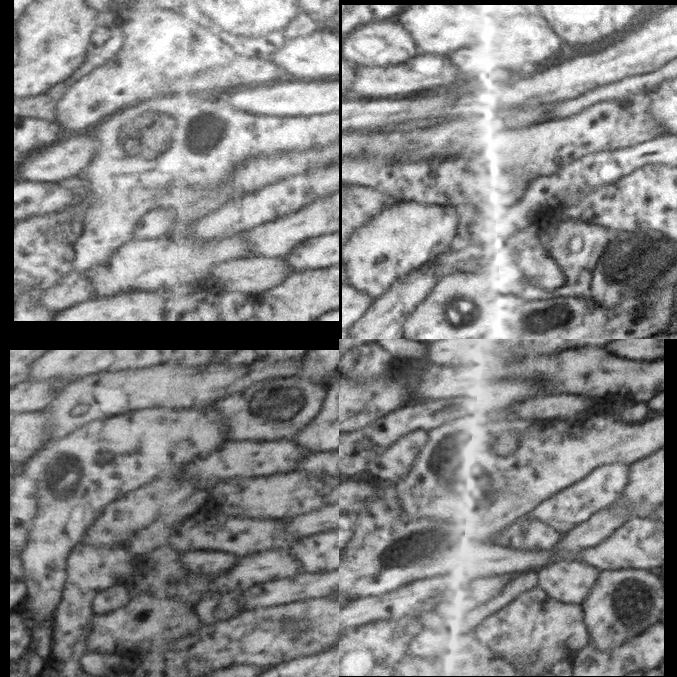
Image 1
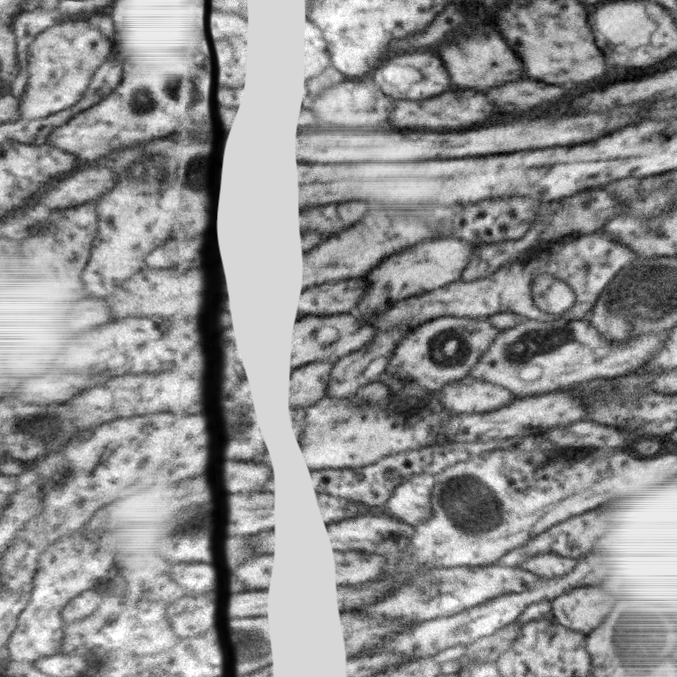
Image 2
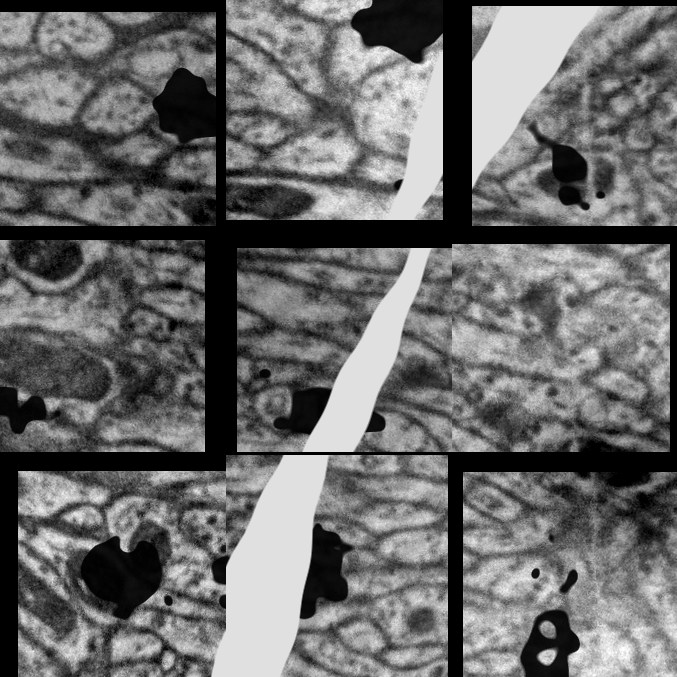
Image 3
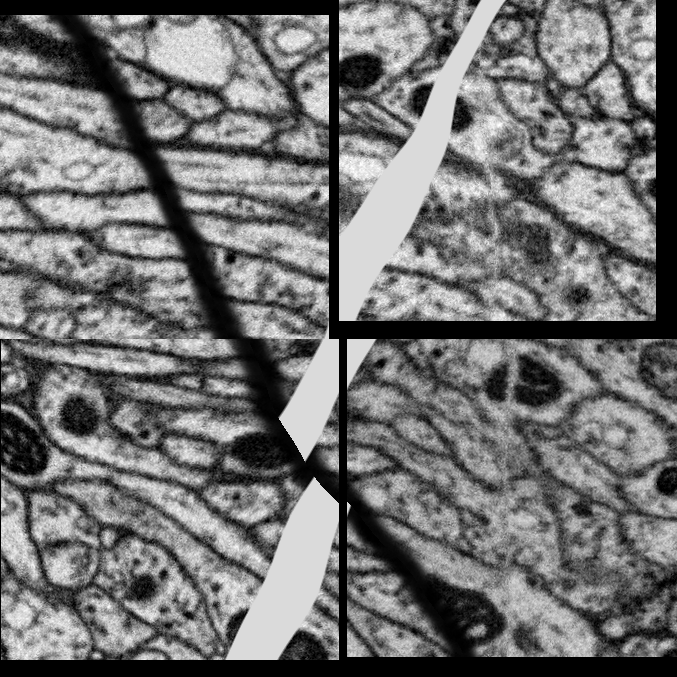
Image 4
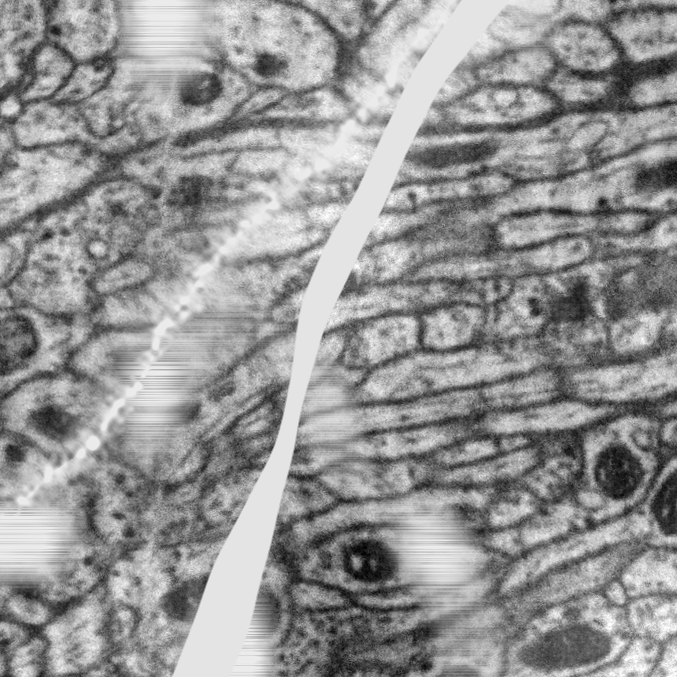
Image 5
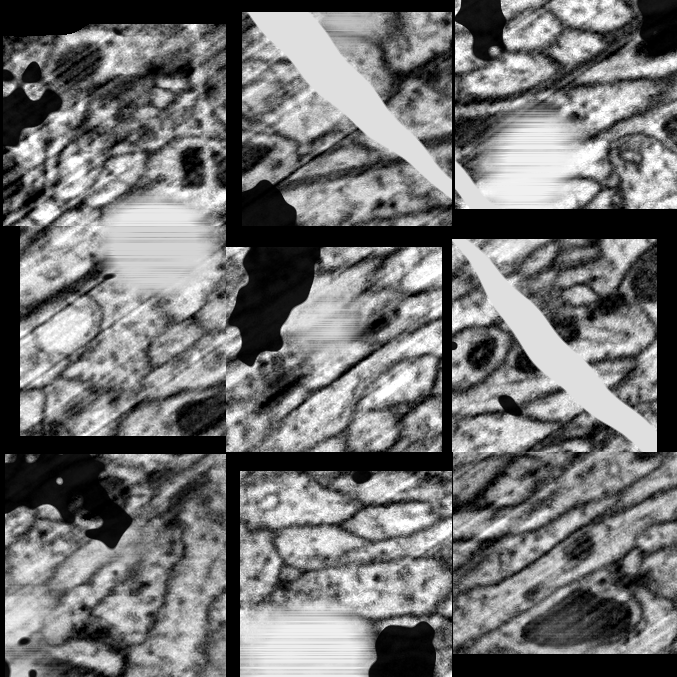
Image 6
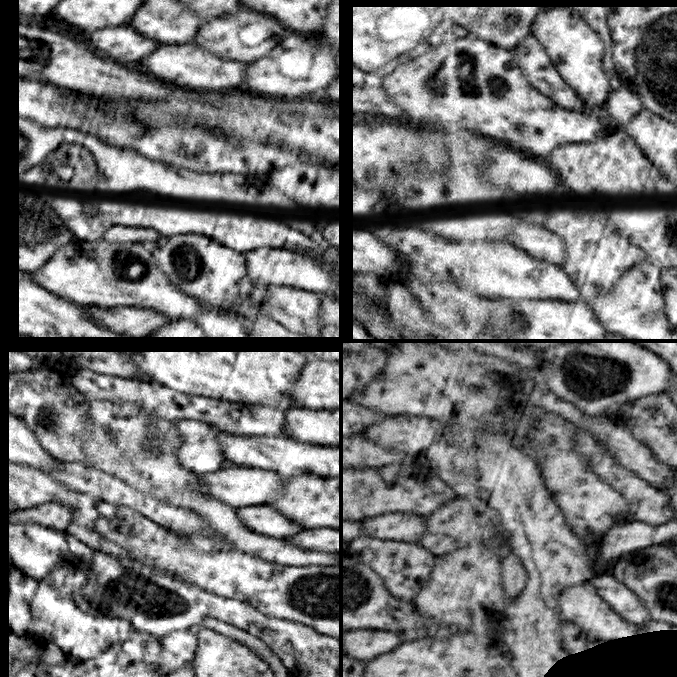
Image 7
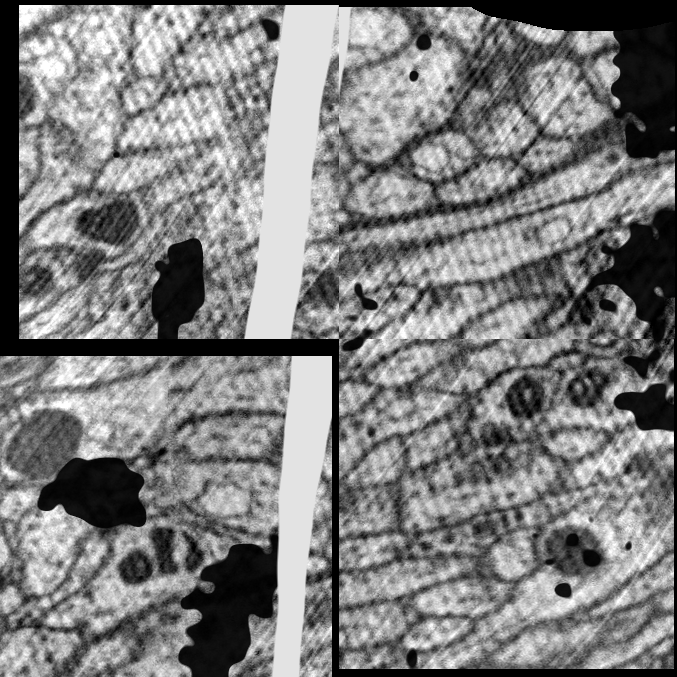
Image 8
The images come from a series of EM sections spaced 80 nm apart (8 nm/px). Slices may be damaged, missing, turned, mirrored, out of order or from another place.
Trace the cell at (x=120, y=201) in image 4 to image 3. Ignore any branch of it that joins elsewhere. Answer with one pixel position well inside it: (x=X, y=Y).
(x=182, y=306)

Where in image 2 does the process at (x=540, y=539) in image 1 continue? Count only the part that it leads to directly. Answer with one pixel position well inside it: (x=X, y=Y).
(x=552, y=565)

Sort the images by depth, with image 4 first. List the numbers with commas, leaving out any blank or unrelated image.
4, 5, 3, 6, 7, 8, 2, 1

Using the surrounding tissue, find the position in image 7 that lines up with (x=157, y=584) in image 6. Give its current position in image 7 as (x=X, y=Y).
(x=547, y=478)

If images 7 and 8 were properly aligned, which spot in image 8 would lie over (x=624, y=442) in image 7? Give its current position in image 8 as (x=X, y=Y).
(x=87, y=286)

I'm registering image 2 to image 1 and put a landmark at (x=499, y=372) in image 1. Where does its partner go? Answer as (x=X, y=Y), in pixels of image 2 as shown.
(x=514, y=395)

